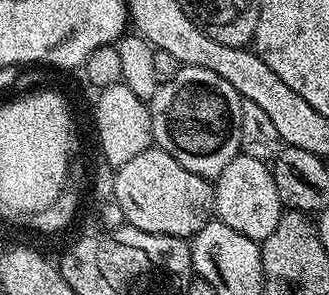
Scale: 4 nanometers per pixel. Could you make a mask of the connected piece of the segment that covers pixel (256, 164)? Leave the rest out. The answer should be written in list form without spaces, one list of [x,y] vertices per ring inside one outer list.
[[[244,154],[231,158],[231,162],[227,162],[227,166],[223,166],[223,170],[215,177],[213,196],[216,219],[231,226],[231,230],[239,230],[239,234],[247,234],[247,238],[263,241],[275,231],[275,226],[279,226],[283,205],[279,190],[275,190],[273,169],[264,160]]]

